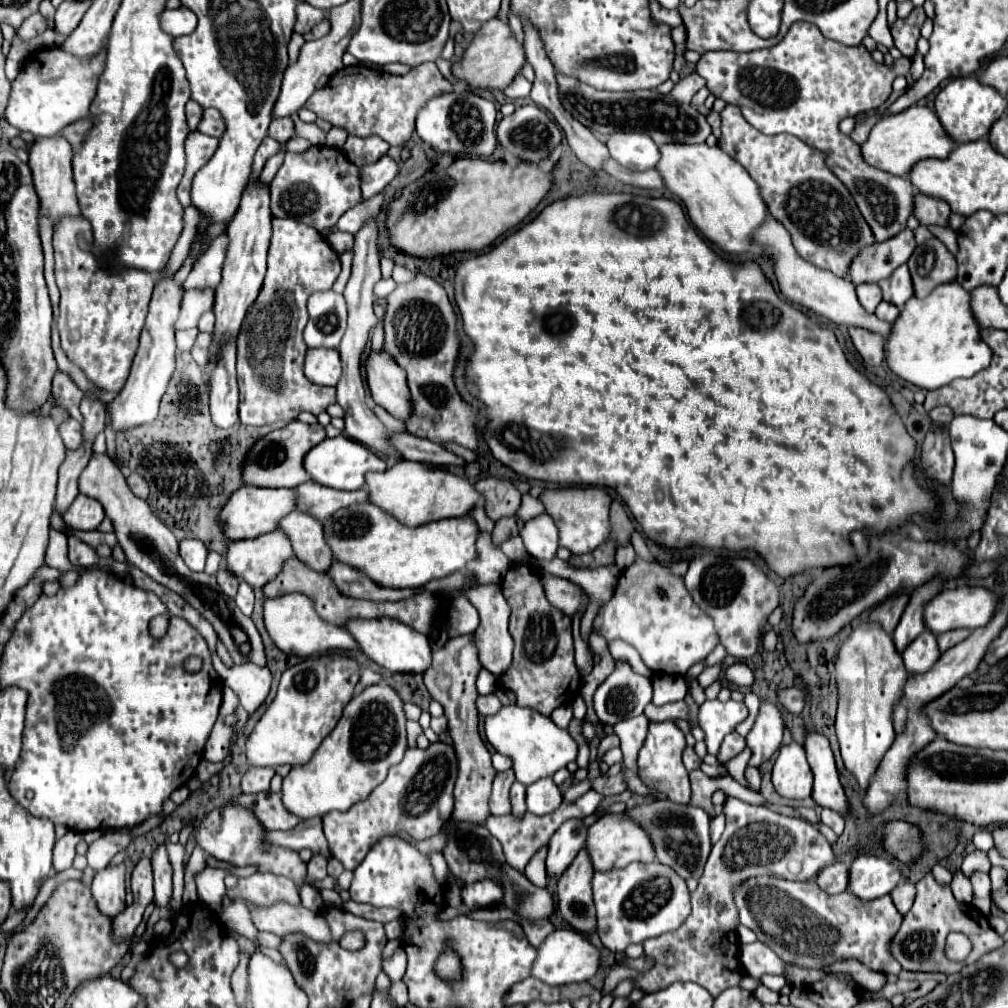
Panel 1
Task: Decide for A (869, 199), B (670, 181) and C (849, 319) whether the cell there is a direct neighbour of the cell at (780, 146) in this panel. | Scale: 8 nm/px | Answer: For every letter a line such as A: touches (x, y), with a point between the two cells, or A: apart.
A: touches (817, 150)
B: touches (747, 174)
C: touches (801, 256)

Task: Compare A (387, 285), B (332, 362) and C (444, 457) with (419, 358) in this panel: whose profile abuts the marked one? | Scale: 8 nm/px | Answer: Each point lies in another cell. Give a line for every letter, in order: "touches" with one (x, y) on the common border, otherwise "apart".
A: touches (391, 291)
B: apart
C: touches (422, 438)

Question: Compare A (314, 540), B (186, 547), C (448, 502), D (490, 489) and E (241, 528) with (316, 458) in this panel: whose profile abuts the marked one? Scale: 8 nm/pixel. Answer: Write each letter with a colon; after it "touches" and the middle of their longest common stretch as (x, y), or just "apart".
A: apart
B: apart
C: touches (371, 471)
D: apart
E: apart

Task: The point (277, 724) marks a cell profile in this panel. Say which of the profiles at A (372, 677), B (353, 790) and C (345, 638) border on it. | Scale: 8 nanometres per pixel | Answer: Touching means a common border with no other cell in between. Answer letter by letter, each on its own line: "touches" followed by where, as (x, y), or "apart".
A: touches (359, 678)
B: touches (328, 734)
C: touches (320, 654)

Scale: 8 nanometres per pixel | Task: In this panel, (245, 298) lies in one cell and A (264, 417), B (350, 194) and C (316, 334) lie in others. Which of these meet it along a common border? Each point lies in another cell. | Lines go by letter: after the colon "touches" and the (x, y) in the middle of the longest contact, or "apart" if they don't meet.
A: touches (263, 279)
B: touches (270, 201)
C: apart

